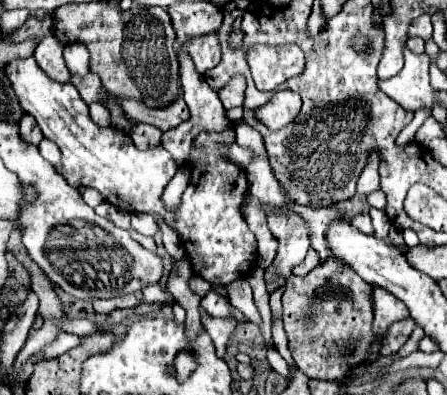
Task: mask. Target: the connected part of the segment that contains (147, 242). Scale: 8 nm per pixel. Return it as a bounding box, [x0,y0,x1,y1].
[129,228,157,253]

